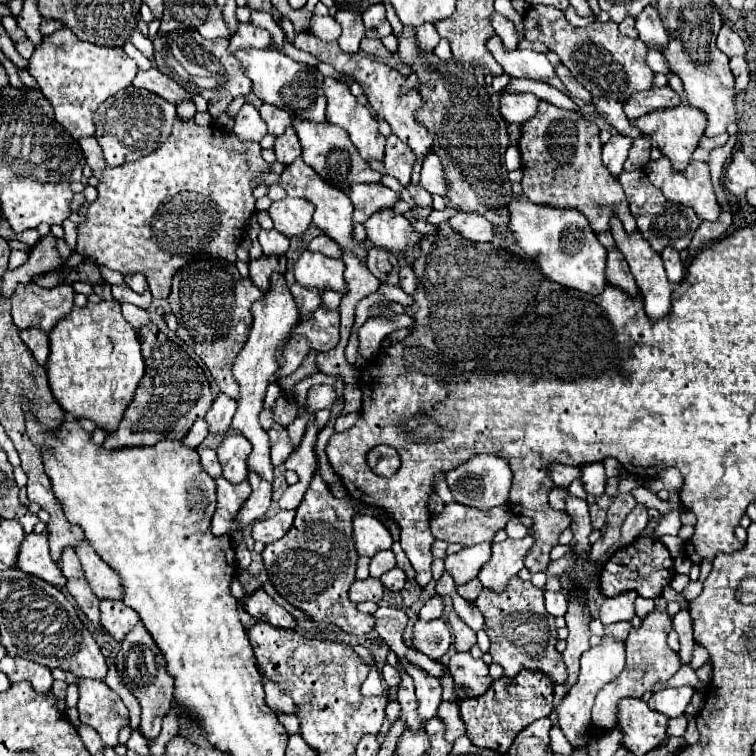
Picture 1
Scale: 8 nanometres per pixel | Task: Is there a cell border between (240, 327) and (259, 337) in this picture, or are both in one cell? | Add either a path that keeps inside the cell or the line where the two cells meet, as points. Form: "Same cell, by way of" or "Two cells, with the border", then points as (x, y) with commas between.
Two cells, with the border (237, 401), (239, 400), (239, 384), (233, 377), (232, 370), (251, 332), (251, 325), (253, 324), (252, 304), (261, 300), (263, 293)

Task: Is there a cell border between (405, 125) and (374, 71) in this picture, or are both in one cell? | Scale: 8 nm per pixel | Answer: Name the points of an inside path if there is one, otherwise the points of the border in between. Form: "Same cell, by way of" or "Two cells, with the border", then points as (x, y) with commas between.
Same cell, by way of (400, 127), (384, 83)

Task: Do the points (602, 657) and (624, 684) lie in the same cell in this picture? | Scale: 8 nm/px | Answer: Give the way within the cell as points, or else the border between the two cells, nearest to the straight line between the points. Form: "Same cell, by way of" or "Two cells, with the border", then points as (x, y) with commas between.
Two cells, with the border (594, 730), (591, 721), (591, 711), (594, 707), (596, 696), (608, 682), (617, 678), (622, 673), (622, 670), (624, 670), (625, 643)

